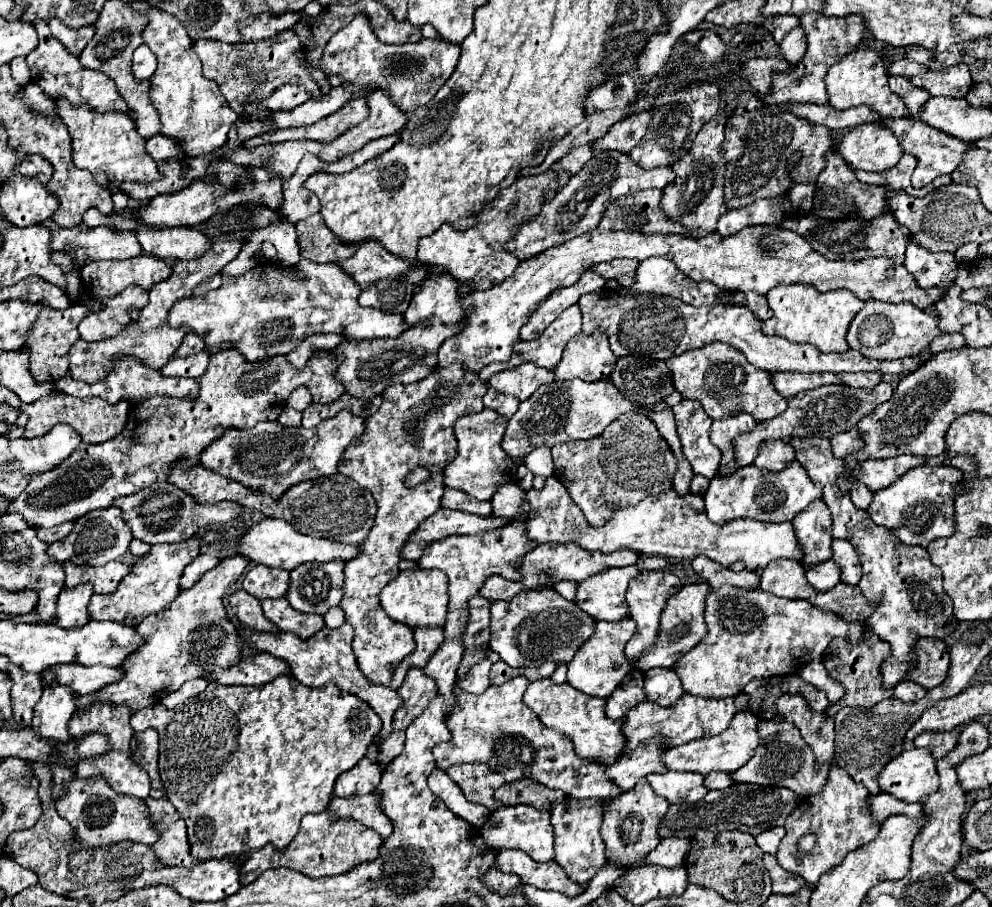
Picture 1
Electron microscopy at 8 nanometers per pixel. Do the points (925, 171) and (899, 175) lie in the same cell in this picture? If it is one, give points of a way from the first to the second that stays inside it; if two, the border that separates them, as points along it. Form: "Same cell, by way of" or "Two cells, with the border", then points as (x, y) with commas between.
Two cells, with the border (905, 153), (915, 157), (916, 165), (911, 177), (911, 183), (916, 188), (930, 185), (938, 176), (943, 176), (944, 174), (952, 175)

